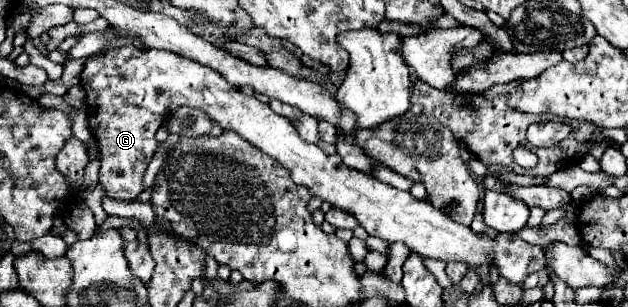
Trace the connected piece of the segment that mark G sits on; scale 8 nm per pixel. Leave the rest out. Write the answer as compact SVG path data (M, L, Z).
M133 45L109 50L103 55L88 57L82 69L82 87L86 91L86 111L90 131L100 151L100 183L108 197L134 201L144 191L144 171L158 147L156 131L176 107L196 107L212 117L222 129L236 131L266 155L288 167L294 183L304 185L312 195L322 197L334 207L344 207L356 215L368 235L384 241L402 241L422 257L444 261L464 261L468 265L496 263L502 277L510 283L522 283L528 273L546 267L544 251L538 245L528 245L516 235L500 233L494 241L476 235L470 227L452 221L428 201L420 201L410 191L400 191L366 173L350 169L338 155L326 155L318 145L306 143L292 123L274 113L254 95L232 87L218 71L192 63L172 51L138 49Z

